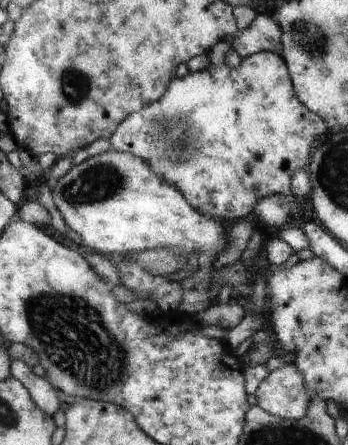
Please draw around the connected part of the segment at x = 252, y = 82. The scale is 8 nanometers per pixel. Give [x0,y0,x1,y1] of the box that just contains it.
[109,51,330,223]

